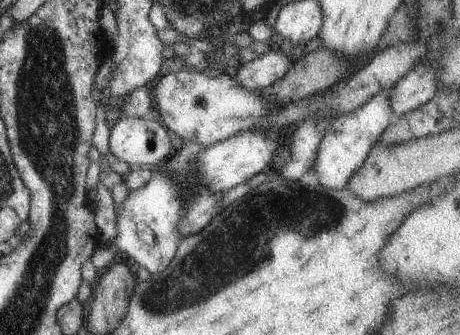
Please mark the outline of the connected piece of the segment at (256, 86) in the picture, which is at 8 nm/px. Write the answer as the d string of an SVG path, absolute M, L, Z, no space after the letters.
M268 50L252 62L240 64L234 80L238 86L256 92L280 80L291 65L288 56L282 54L280 50Z

